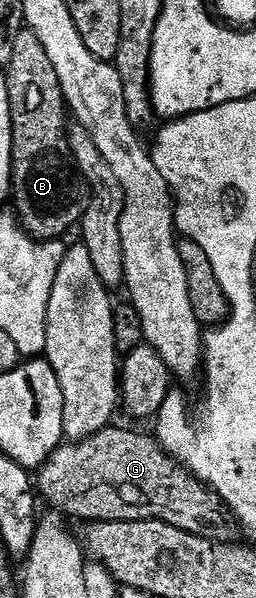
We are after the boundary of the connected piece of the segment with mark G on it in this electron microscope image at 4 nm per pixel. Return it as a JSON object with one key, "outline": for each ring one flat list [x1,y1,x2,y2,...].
{"outline":[[111,426,83,440,63,443,37,469,36,488,40,496,42,491,51,509,67,517,75,516,81,522,159,520,200,538,225,541,229,537,226,536,230,532,226,525,227,513,213,488,197,480,184,465,169,456,153,435,145,436,142,432,129,432,126,428]]}

